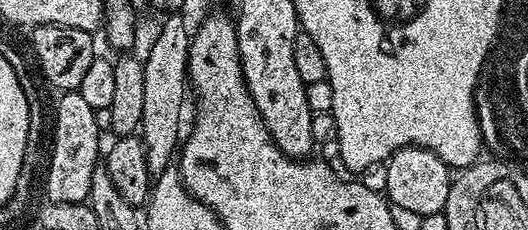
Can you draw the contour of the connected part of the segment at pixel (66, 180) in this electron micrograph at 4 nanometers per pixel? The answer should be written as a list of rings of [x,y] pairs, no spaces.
[[[65,91],[58,97],[61,98],[57,101],[57,111],[55,107],[55,124],[52,126],[57,157],[51,155],[46,195],[53,193],[52,203],[55,204],[82,204],[91,191],[91,177],[99,167],[99,158],[103,153],[103,132],[95,125],[96,110],[91,108],[80,93]]]

